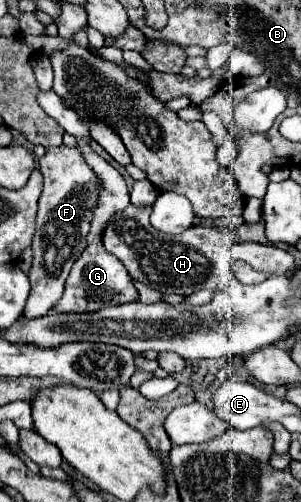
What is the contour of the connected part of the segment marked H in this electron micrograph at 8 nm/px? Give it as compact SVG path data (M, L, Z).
M129 204L121 214L115 214L107 228L103 230L103 246L107 252L117 256L131 278L143 282L145 286L151 286L159 292L175 292L181 296L189 296L195 290L215 290L217 276L213 274L213 254L215 250L227 250L235 242L261 242L267 244L263 222L257 222L255 226L243 224L237 230L219 230L219 228L189 228L179 236L169 236L159 230L155 230L149 224L149 206L133 206Z

